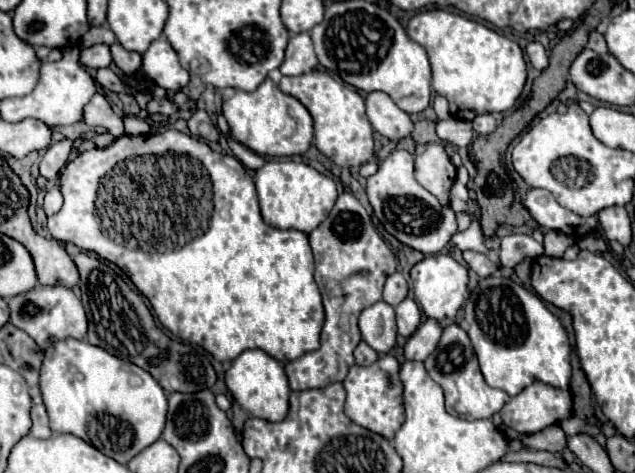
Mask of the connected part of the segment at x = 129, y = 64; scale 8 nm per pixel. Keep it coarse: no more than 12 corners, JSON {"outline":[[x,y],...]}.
{"outline":[[111,46],[113,62],[123,74],[133,76],[143,66],[141,54]]}

